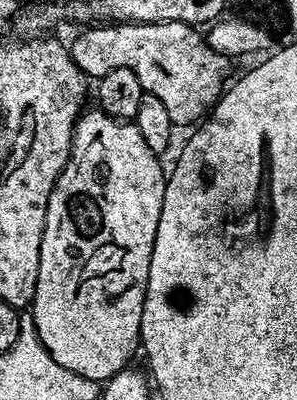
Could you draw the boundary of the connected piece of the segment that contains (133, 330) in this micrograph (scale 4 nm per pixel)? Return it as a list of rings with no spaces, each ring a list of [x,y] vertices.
[[[101,108],[87,109],[74,124],[74,143],[70,146],[70,158],[64,164],[60,176],[56,180],[46,204],[44,216],[44,232],[40,240],[40,270],[36,280],[36,292],[32,303],[34,331],[42,342],[42,347],[64,368],[76,372],[93,382],[104,384],[112,376],[127,369],[131,365],[130,357],[139,349],[142,332],[142,313],[144,312],[144,296],[148,284],[148,268],[152,260],[152,248],[156,240],[156,228],[160,224],[160,212],[166,195],[167,175],[162,175],[159,155],[154,154],[145,144],[145,140],[137,126],[130,120],[119,120],[108,116]]]

